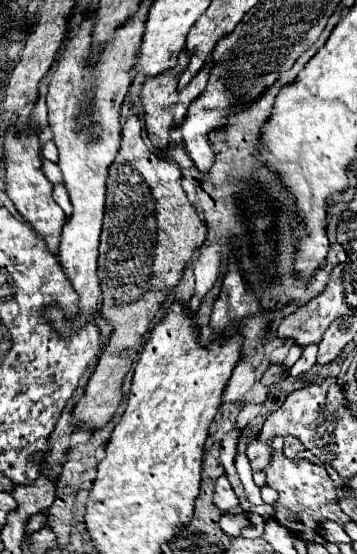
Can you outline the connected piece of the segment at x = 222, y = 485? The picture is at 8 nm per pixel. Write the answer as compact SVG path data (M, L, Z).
M219 476L215 482L215 494L213 494L213 502L221 512L229 512L233 508L237 508L237 496L227 480L227 476Z

